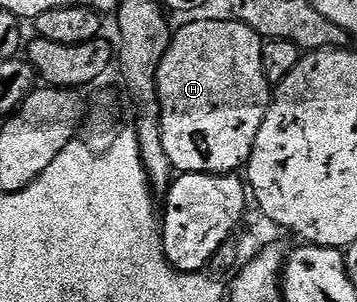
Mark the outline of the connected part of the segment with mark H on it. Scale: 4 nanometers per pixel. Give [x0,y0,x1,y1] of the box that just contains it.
[159,19,272,175]

